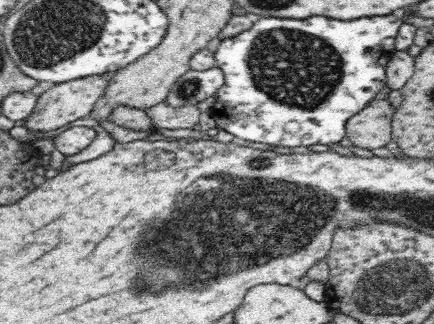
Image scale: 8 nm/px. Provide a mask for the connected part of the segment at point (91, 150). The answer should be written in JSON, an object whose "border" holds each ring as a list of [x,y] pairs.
{"border":[[[85,117],[77,119],[74,121],[74,125],[93,128],[93,130],[95,130],[95,139],[93,139],[93,141],[83,151],[72,156],[67,156],[64,163],[77,164],[83,161],[95,159],[96,157],[109,153],[116,144],[112,135],[104,129],[104,127],[101,127],[101,124],[93,118]]]}

